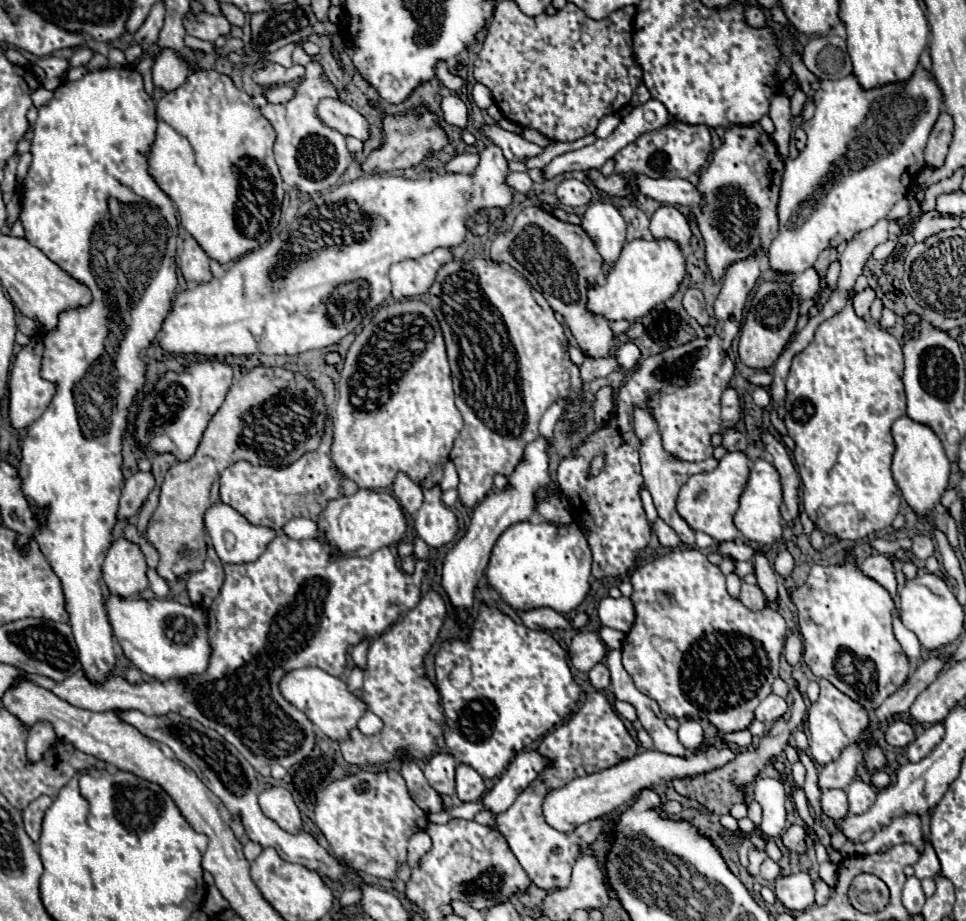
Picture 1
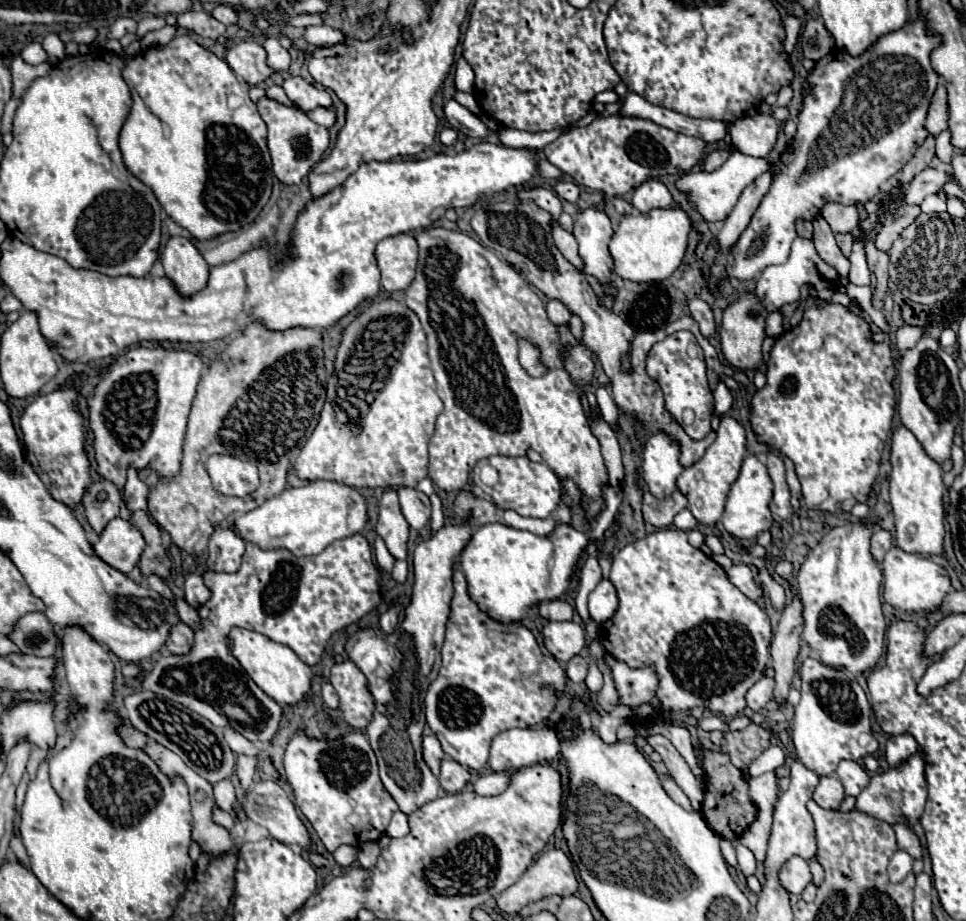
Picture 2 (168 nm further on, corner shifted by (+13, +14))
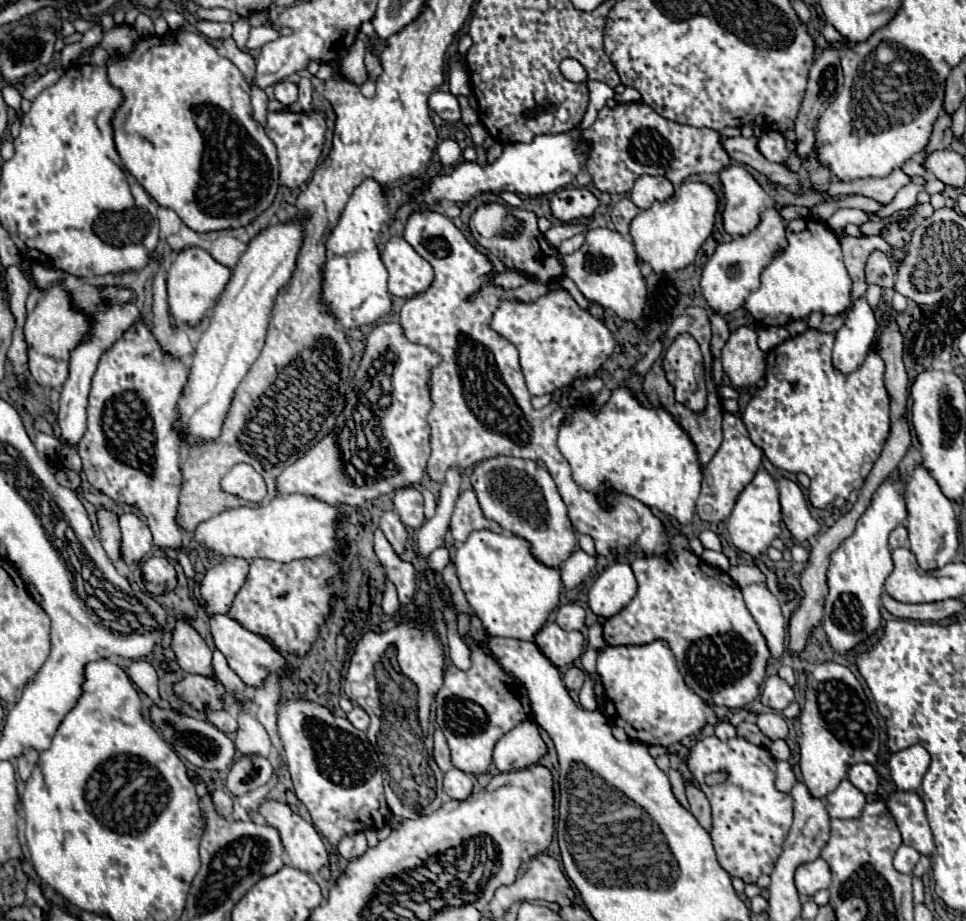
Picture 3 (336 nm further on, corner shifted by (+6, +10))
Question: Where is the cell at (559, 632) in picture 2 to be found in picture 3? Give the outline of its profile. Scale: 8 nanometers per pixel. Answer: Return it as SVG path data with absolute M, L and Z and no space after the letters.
M546 622L534 642L558 668L568 668L584 652L584 636L580 632L566 632L556 622Z

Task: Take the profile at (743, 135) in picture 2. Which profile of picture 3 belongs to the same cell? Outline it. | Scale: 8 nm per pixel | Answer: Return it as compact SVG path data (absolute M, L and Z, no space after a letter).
M764 132L764 136L760 136L760 140L758 140L758 148L764 154L764 158L770 162L784 164L788 158L786 142L784 142L782 134L778 134L778 132Z

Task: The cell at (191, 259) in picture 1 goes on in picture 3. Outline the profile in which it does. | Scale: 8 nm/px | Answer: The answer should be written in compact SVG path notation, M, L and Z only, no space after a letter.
M186 248L186 250L178 252L178 256L166 276L168 306L170 306L174 326L180 326L180 324L196 326L198 322L202 322L206 318L206 312L214 306L214 302L226 288L228 280L230 280L230 268L216 262L206 250Z

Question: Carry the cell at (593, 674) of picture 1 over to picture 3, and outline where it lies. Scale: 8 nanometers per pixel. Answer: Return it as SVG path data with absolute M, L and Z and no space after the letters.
M570 666L566 672L564 672L564 686L568 688L568 690L580 690L582 688L582 684L584 684L584 678L586 678L586 674L584 674L584 670L582 668L574 668L574 666Z

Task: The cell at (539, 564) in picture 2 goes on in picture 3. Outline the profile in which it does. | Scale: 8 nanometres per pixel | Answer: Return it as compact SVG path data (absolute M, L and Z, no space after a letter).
M490 530L472 532L466 538L466 542L456 550L454 566L456 566L456 576L460 580L460 588L468 604L472 606L486 634L490 636L504 636L504 638L518 638L532 642L534 634L544 626L550 612L560 602L560 570L540 564L530 554L528 542L514 534L494 534Z

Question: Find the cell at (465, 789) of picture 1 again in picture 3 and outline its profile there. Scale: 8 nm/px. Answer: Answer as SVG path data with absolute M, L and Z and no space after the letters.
M452 768L444 774L444 792L452 800L466 800L472 794L472 780L458 768Z

